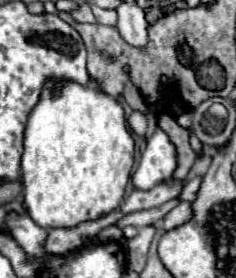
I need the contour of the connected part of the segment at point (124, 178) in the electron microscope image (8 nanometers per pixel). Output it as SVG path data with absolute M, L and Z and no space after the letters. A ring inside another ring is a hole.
M90 77L86 85L74 81L60 81L60 93L52 95L56 81L46 79L40 101L28 117L24 131L24 155L22 155L22 183L24 183L24 207L32 221L42 227L78 225L90 217L100 217L106 209L114 209L124 197L124 189L130 181L134 165L134 139L128 131L122 105L102 91L100 83Z

